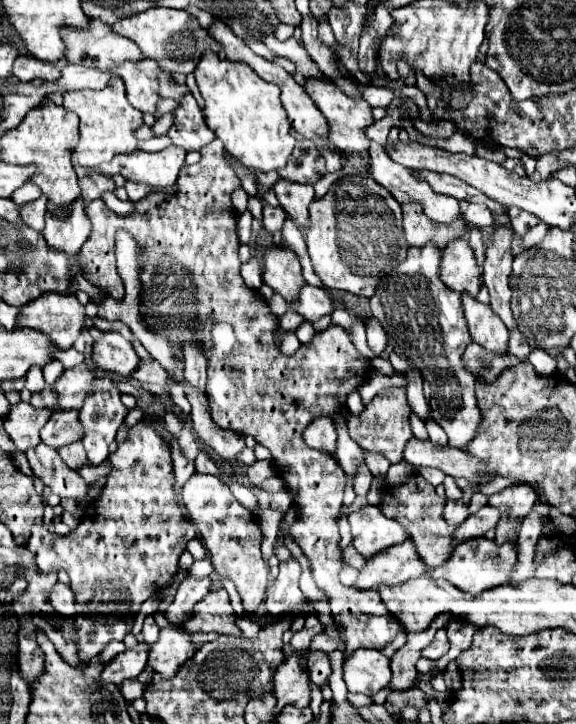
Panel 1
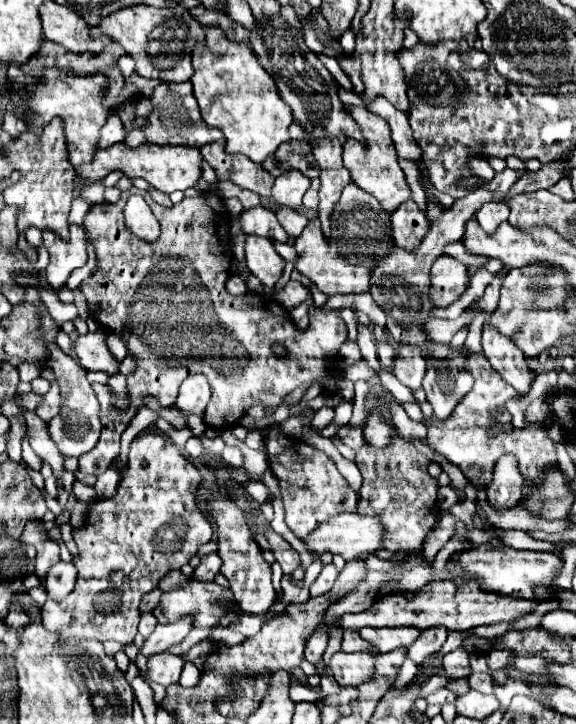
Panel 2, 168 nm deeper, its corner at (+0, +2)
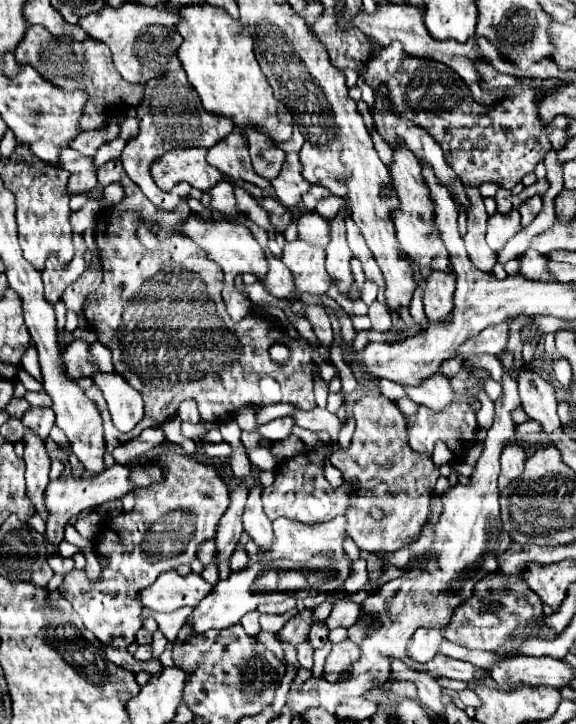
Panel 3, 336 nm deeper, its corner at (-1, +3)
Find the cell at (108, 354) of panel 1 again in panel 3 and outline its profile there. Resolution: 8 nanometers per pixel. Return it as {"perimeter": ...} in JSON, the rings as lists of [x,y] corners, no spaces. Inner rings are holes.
{"perimeter":[[[73,341],[67,351],[63,351],[67,357],[67,363],[75,365],[79,369],[81,375],[93,375],[97,371],[97,367],[89,361],[89,343],[85,341]]]}

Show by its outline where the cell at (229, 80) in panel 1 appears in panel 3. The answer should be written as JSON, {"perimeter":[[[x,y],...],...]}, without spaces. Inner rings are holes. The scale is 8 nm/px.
{"perimeter":[[[187,5],[181,13],[179,35],[183,43],[179,47],[179,59],[189,77],[189,83],[201,97],[205,111],[229,117],[237,131],[247,139],[249,129],[267,135],[273,143],[283,143],[291,137],[291,113],[279,103],[269,87],[253,53],[253,43],[247,39],[247,31],[223,9],[211,5]]]}

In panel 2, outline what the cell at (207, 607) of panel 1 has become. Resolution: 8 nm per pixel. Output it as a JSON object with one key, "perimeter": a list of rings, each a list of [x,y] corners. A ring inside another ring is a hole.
{"perimeter":[[[192,578],[180,588],[164,592],[160,598],[160,608],[170,622],[192,614],[196,618],[194,628],[212,628],[224,614],[230,612],[226,608],[228,604],[222,604],[220,600],[234,600],[234,596],[230,590],[214,582],[200,582]]]}

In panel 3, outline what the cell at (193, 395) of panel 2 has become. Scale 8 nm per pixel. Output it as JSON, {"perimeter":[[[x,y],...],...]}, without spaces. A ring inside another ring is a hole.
{"perimeter":[[[187,399],[179,405],[179,411],[177,411],[177,417],[181,421],[191,421],[191,423],[197,423],[201,417],[199,417],[199,409],[197,409],[197,401],[193,399]]]}

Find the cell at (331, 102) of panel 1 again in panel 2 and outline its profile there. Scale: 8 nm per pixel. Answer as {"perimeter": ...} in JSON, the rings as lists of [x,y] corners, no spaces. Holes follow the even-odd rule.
{"perimeter":[[[348,108],[348,110],[354,116],[354,120],[360,124],[364,138],[368,140],[368,146],[364,148],[356,140],[346,140],[344,142],[344,166],[350,170],[352,182],[360,186],[362,190],[370,192],[374,198],[378,198],[382,208],[386,208],[386,212],[392,214],[400,204],[412,198],[412,192],[398,164],[396,148],[394,148],[394,142],[390,140],[390,126],[386,124],[386,120],[382,120],[380,116],[374,116],[372,112],[366,112],[364,108]]]}

